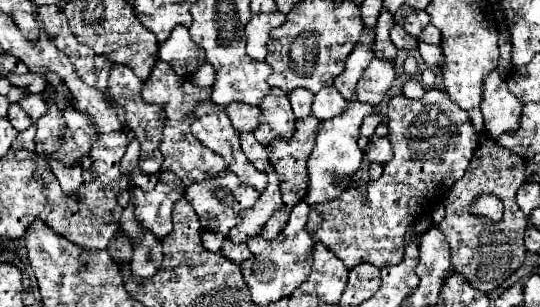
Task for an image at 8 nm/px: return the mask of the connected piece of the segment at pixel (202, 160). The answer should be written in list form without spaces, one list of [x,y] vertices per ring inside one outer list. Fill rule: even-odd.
[[[158,61],[152,69],[152,75],[150,79],[146,81],[144,89],[142,89],[142,99],[146,103],[154,103],[154,105],[160,105],[166,115],[168,115],[168,121],[166,121],[166,129],[164,129],[164,137],[160,141],[160,151],[164,155],[164,161],[162,161],[162,171],[172,171],[186,187],[192,185],[192,183],[200,183],[204,181],[208,175],[216,177],[218,173],[226,171],[226,165],[224,161],[220,161],[220,155],[212,153],[210,149],[206,149],[204,145],[200,145],[200,141],[196,141],[188,129],[188,115],[192,111],[192,107],[196,107],[200,101],[206,101],[210,99],[210,89],[200,89],[196,85],[192,85],[190,77],[180,77],[172,71],[172,67],[164,61]]]

